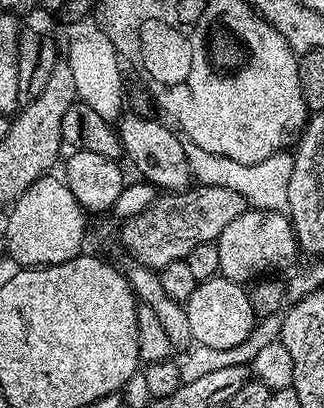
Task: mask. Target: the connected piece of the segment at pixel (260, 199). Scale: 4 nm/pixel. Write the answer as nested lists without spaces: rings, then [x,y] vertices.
[[[185,142],[184,148],[190,161],[192,178],[199,186],[234,189],[234,193],[242,193],[249,208],[287,212],[290,173],[294,173],[294,158],[287,150],[277,149],[270,157],[266,157],[266,161],[258,161],[254,165],[242,165],[242,161],[230,161],[230,157],[218,157],[218,153],[198,149],[198,145],[190,142]]]

